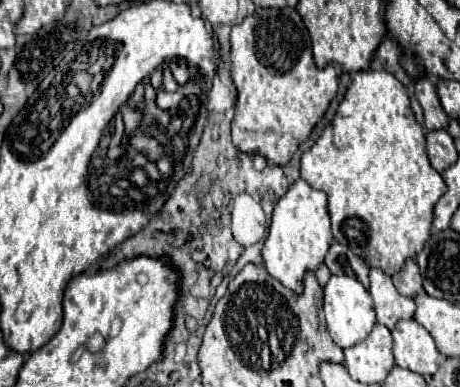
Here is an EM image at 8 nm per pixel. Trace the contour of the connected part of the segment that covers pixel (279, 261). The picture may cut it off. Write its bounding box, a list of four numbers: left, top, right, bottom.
[262,179,332,293]

